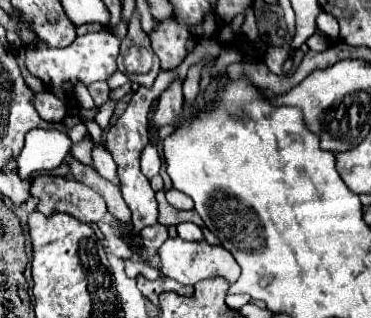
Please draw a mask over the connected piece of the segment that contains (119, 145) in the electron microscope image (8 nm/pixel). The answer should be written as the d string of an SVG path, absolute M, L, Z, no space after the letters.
M204 38L201 39L194 50L187 55L183 62L173 68L172 70L166 72L160 72L156 78L152 88L144 88L140 86L132 100L128 102L128 108L124 110L124 114L114 122L114 126L110 126L108 130L108 136L106 136L106 150L112 154L112 158L116 160L118 164L118 176L122 180L122 196L128 204L128 208L132 210L132 232L134 234L140 234L140 230L144 226L152 226L156 224L156 200L154 200L154 190L150 188L150 182L148 178L140 172L140 154L142 150L146 148L148 144L148 110L150 110L150 104L154 102L154 98L158 98L160 94L170 85L170 82L176 78L185 78L190 66L198 63L204 62L204 65L208 64L210 61L216 59L221 52L221 46L217 43L214 38Z

